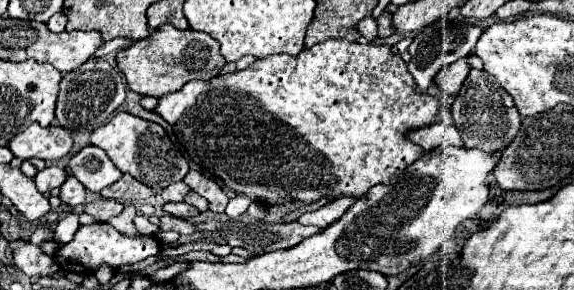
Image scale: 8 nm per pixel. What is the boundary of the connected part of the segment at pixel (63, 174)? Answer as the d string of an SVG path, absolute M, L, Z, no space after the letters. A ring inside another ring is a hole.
M47 167L47 169L39 171L37 177L35 177L37 189L39 189L41 193L47 193L47 191L51 191L53 187L61 187L63 181L67 179L67 175L69 175L69 173L67 173L65 169L61 169L61 167Z

